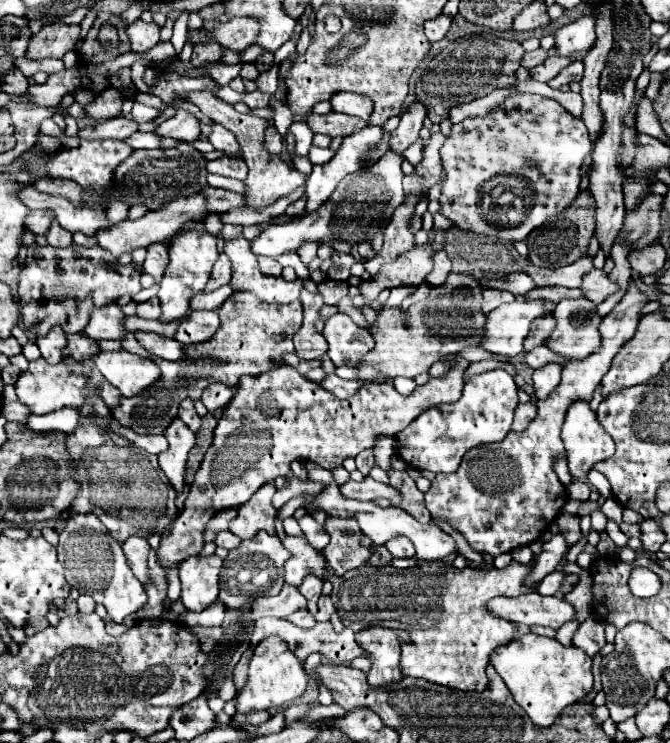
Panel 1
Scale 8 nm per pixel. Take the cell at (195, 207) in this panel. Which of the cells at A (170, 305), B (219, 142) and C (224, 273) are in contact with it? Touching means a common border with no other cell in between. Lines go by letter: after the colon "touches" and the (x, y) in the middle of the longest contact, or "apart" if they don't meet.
A: touches (174, 234)
B: apart
C: apart

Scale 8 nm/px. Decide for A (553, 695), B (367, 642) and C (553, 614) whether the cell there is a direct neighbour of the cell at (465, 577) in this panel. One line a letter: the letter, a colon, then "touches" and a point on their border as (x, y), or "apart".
A: touches (502, 645)
B: touches (387, 627)
C: touches (506, 596)

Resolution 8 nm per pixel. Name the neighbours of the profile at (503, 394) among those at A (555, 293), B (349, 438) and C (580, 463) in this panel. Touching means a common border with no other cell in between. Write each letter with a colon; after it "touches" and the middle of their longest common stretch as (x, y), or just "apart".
A: apart
B: touches (428, 409)
C: apart

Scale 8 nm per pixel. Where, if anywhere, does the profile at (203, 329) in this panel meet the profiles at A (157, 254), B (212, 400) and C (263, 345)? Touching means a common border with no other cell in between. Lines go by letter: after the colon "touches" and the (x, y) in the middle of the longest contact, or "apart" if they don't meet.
A: apart
B: apart
C: touches (212, 335)

